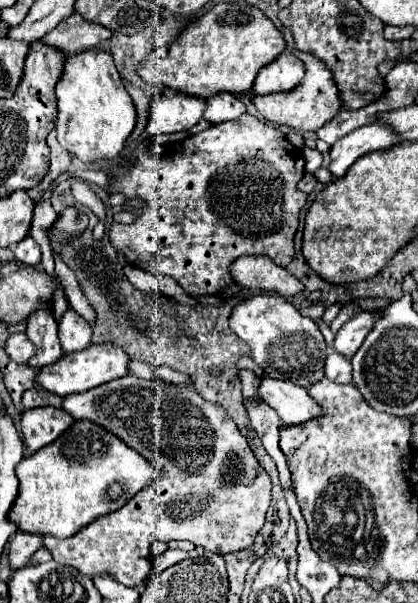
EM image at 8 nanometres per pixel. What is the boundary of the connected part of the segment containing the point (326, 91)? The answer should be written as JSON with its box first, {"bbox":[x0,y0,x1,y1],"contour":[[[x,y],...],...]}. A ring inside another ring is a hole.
{"bbox":[252,49,340,131],"contour":[[[292,49],[292,55],[296,55],[306,65],[304,79],[286,93],[272,93],[272,95],[252,95],[252,103],[256,105],[258,113],[274,123],[274,125],[286,125],[296,131],[318,131],[324,123],[332,121],[340,111],[340,89],[334,83],[334,77],[330,69],[314,55],[302,53],[298,49]]]}

